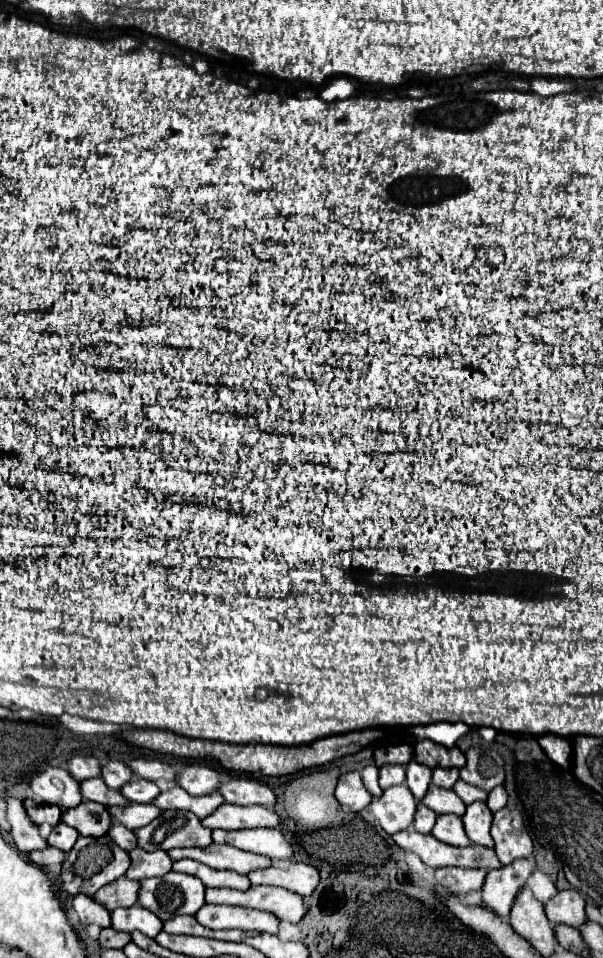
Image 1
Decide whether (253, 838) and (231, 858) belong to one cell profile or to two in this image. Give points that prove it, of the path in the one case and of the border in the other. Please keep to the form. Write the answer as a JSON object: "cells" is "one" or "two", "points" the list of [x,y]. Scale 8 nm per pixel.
{"cells":"two","points":[[213,842],[231,845],[232,847],[242,849],[242,851],[265,855],[271,860]]}

